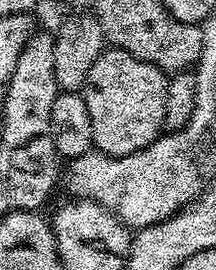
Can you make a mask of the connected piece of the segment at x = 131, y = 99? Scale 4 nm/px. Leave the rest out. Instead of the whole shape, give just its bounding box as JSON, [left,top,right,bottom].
[83,48,169,158]

